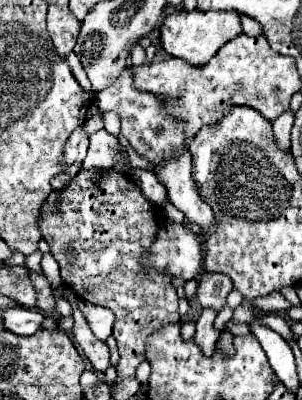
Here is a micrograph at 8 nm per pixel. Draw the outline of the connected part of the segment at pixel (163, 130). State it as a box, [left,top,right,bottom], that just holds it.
[95,70,189,166]

